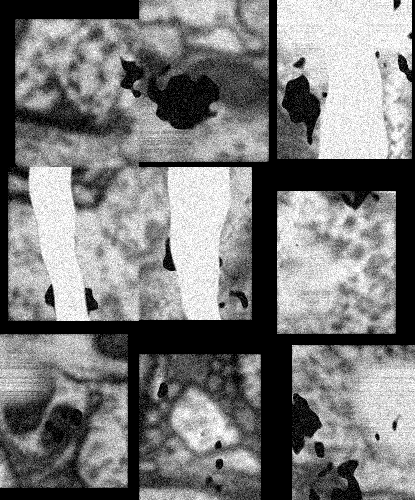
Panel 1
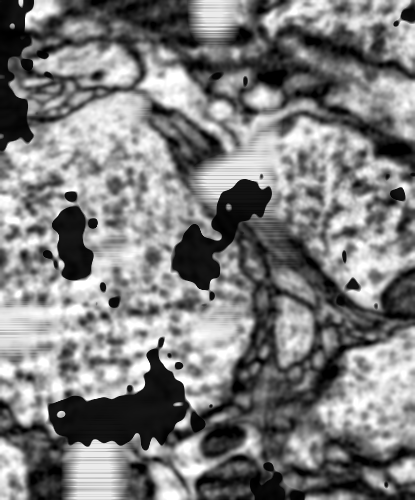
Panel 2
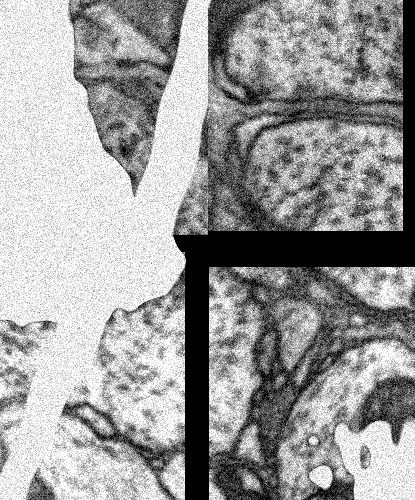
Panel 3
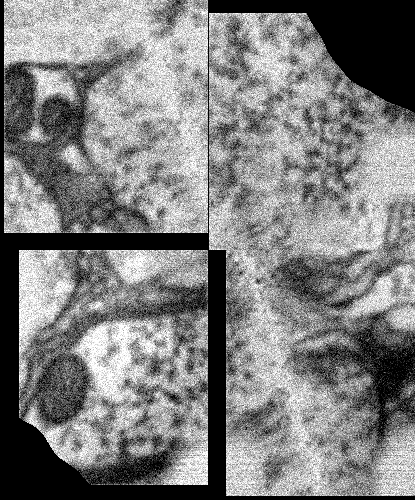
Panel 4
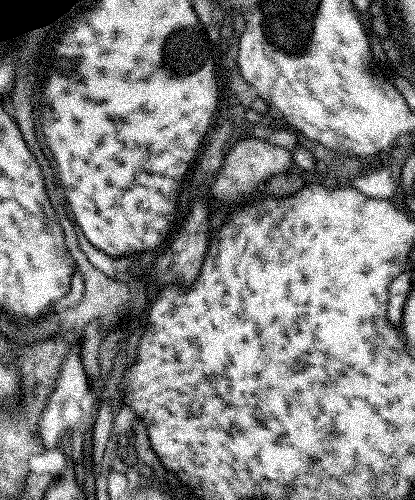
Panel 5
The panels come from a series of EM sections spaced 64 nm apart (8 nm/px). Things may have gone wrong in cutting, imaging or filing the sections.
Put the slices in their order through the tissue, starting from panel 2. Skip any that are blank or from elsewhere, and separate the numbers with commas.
2, 1, 4, 3, 5

